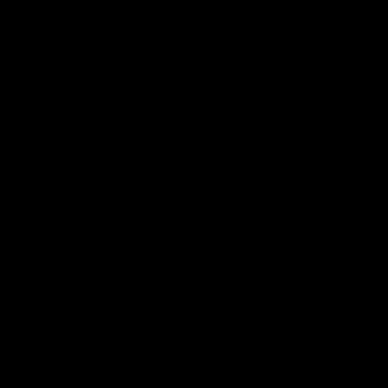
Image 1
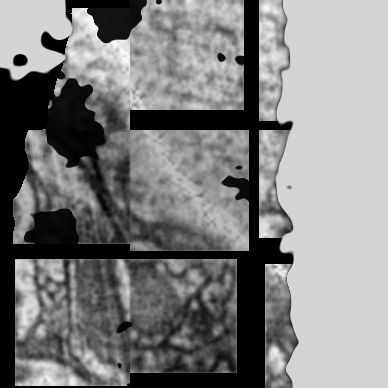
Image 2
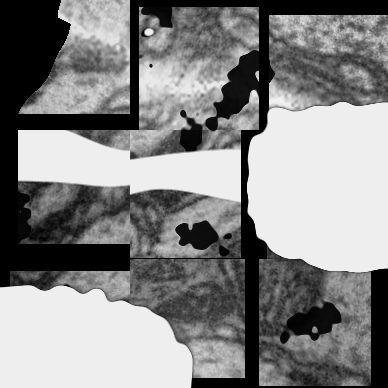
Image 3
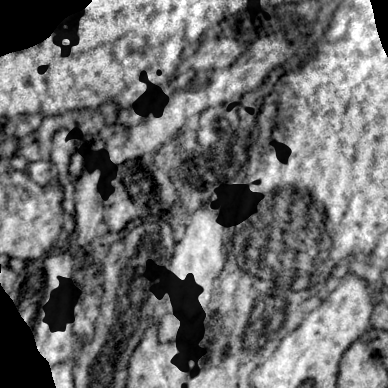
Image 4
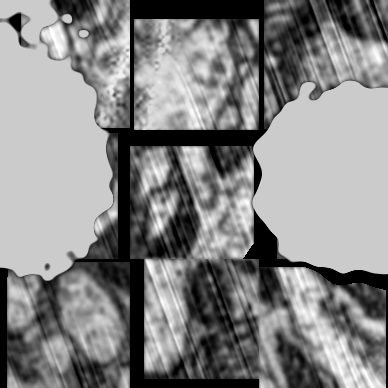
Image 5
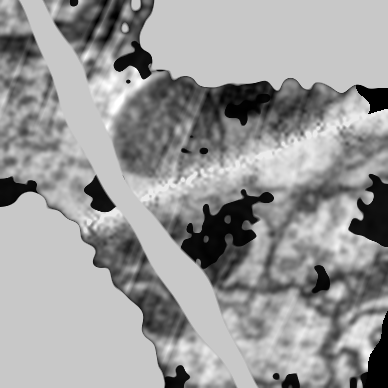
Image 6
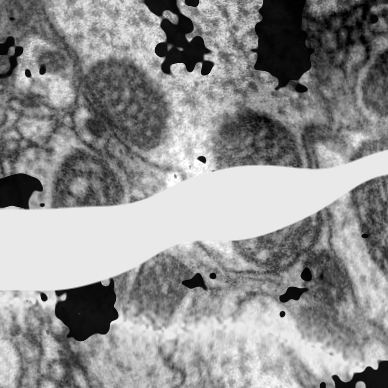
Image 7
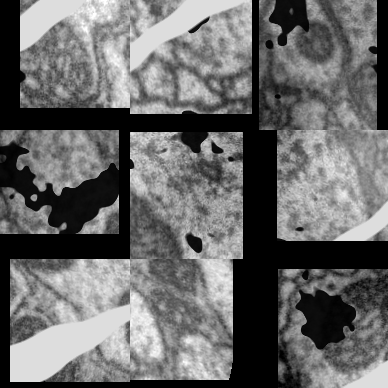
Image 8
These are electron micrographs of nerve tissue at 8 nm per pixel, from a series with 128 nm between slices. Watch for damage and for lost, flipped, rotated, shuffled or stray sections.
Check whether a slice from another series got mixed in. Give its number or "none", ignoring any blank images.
2

